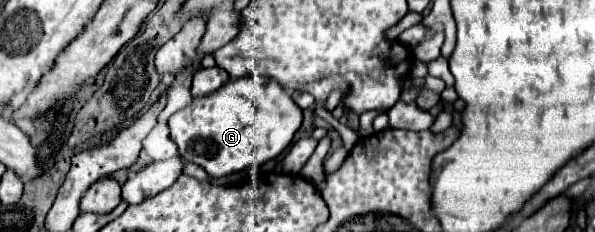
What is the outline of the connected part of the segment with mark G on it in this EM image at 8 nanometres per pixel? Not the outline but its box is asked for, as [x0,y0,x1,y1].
[169,67,303,177]

